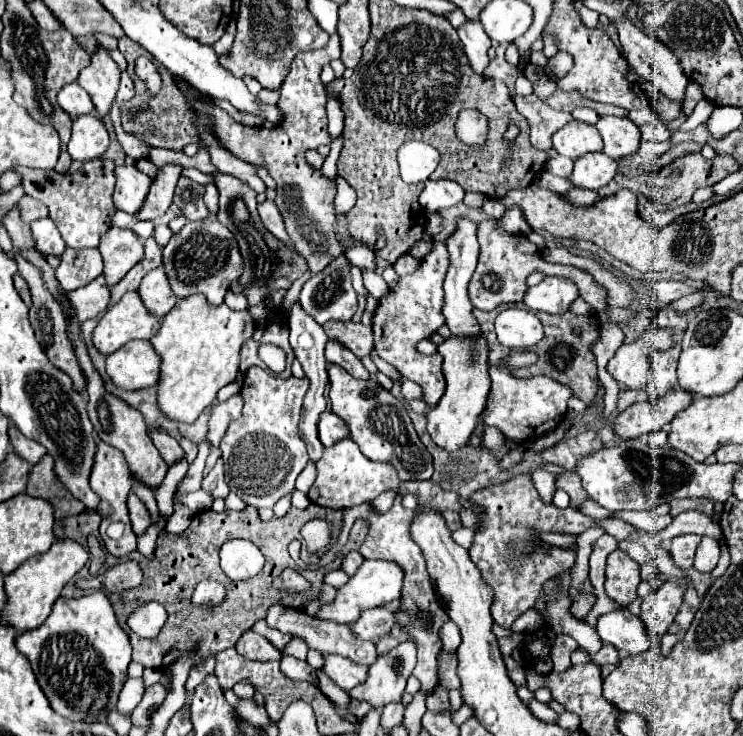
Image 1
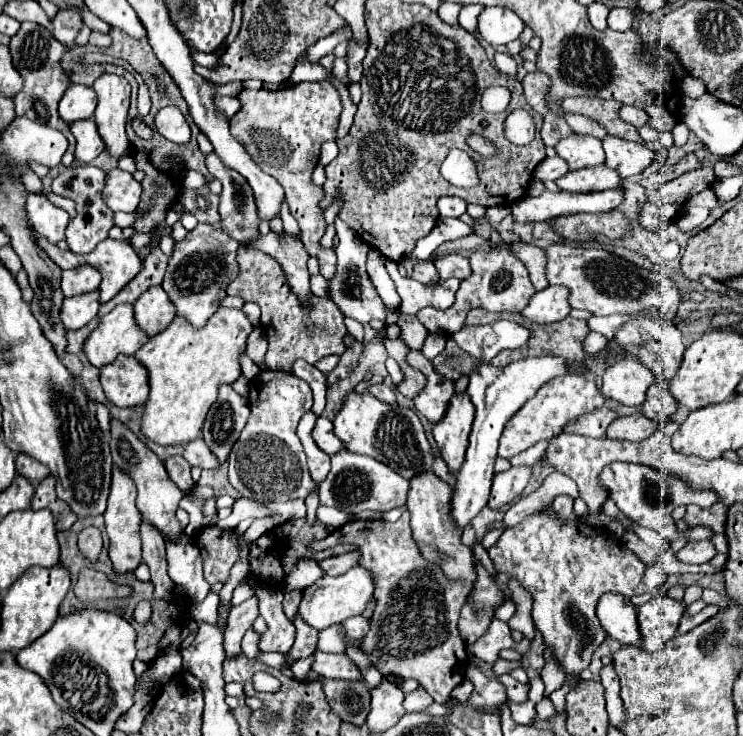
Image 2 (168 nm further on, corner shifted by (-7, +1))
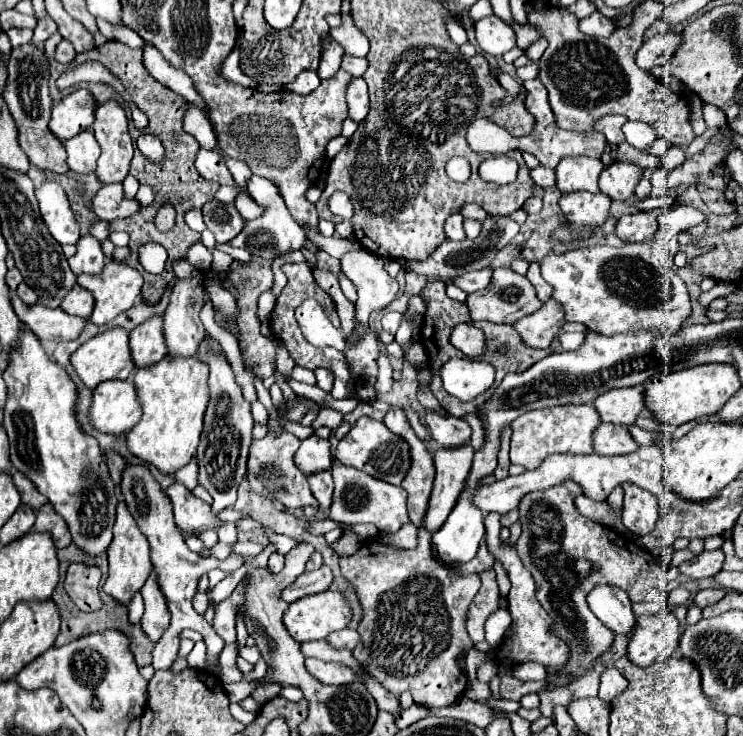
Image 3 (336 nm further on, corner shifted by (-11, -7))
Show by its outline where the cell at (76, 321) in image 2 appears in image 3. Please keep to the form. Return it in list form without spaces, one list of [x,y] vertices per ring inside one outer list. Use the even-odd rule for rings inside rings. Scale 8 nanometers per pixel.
[[[15,292],[11,294],[11,304],[13,304],[13,310],[19,316],[19,320],[23,324],[27,324],[39,340],[53,340],[53,342],[75,340],[87,324],[85,318],[71,316],[71,314],[63,312],[61,308],[53,310],[39,302],[33,306],[27,306],[27,304],[23,304],[23,300],[19,300],[19,296]]]

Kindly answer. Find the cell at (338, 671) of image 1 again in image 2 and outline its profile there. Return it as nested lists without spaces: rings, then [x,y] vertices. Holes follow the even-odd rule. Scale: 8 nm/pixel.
[[[315,652],[313,654],[313,672],[325,676],[325,678],[341,678],[341,680],[361,680],[359,668],[345,656],[345,654],[325,654],[325,652]]]

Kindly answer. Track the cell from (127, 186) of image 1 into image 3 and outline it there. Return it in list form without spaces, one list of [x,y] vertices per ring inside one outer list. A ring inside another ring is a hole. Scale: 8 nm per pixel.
[[[107,184],[103,186],[97,196],[91,200],[91,208],[97,218],[101,220],[117,220],[117,218],[129,218],[141,210],[141,204],[137,198],[127,198],[123,192],[123,184]]]

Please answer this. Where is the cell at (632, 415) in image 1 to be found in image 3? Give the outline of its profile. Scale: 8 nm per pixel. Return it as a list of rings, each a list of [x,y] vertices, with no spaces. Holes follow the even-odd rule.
[[[601,424],[599,432],[595,432],[593,440],[593,450],[603,454],[603,456],[613,456],[613,454],[629,454],[635,452],[639,444],[631,438],[625,426],[615,426],[615,424]]]

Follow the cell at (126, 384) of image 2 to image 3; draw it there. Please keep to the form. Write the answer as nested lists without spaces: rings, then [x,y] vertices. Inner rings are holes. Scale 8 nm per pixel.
[[[105,380],[93,390],[91,422],[109,434],[129,432],[141,418],[141,402],[131,380]]]

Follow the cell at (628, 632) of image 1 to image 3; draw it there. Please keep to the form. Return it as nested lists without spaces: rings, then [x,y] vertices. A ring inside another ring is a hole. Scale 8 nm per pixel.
[[[599,586],[587,596],[591,612],[613,632],[613,634],[631,634],[635,626],[635,616],[631,612],[629,596],[611,586]]]

